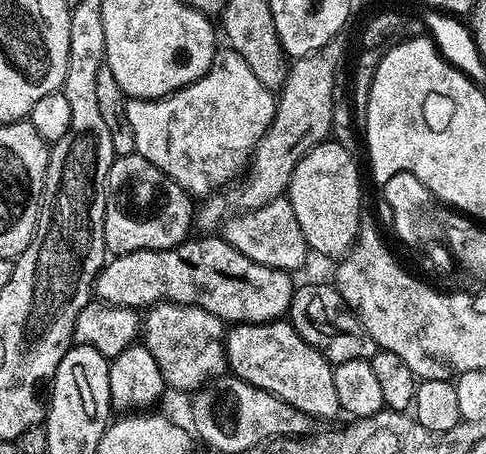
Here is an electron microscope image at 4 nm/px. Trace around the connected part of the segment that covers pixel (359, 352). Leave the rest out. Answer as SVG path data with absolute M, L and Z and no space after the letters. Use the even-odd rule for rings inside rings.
M300 282L291 295L289 322L306 343L323 352L332 364L353 359L371 360L376 353L373 337L369 337L369 333L363 328L350 305L330 282Z

